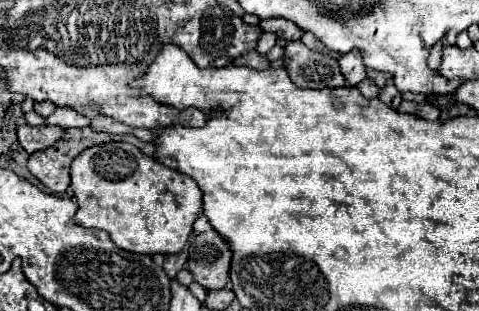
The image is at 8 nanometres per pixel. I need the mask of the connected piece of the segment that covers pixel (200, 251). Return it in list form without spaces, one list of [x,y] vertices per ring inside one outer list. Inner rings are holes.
[[[217,230],[199,234],[191,244],[187,268],[193,272],[195,282],[199,282],[205,290],[225,288],[229,284],[229,264],[229,242],[221,234],[217,234]]]

